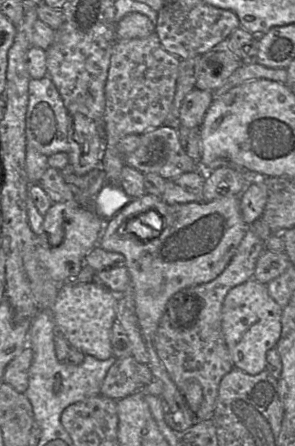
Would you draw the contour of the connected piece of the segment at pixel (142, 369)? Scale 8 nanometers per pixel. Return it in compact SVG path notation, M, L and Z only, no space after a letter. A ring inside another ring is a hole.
M131 355L119 358L109 368L102 386L101 395L120 400L142 391L147 384L154 380L148 365L139 363Z

